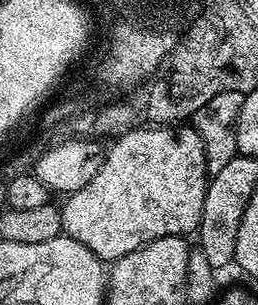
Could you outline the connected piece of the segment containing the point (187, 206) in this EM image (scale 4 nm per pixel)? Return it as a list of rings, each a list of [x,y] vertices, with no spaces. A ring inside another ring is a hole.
[[[144,127],[118,134],[110,142],[111,149],[109,145],[106,150],[101,171],[62,203],[62,232],[89,247],[104,263],[121,259],[121,255],[137,251],[137,247],[145,247],[145,243],[153,243],[153,239],[194,234],[201,223],[209,180],[205,151],[194,127],[173,128],[177,127]]]

